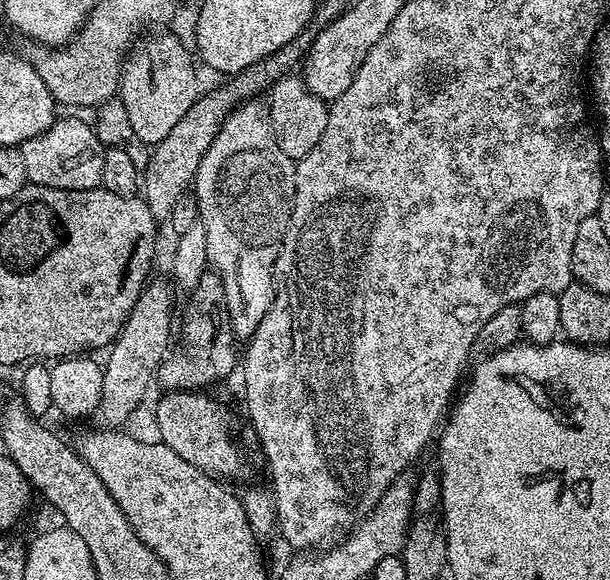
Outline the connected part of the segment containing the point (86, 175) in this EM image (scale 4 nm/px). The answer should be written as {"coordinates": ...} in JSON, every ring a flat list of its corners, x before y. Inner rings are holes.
{"coordinates":[[57,118,56,122,38,137,30,137,26,142,19,144,18,150,29,184,63,191,81,191,101,186,102,161,106,148,92,132,91,122]]}

